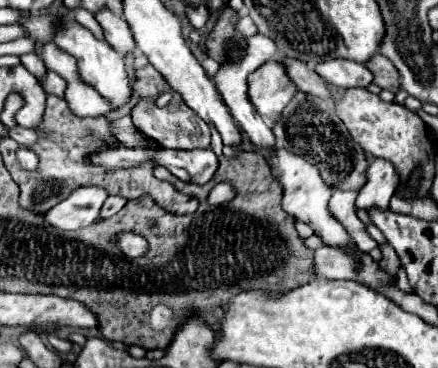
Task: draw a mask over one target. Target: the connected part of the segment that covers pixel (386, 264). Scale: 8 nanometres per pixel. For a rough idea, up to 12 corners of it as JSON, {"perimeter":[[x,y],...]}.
{"perimeter":[[389,244],[381,246],[379,268],[397,280],[401,264]]}

